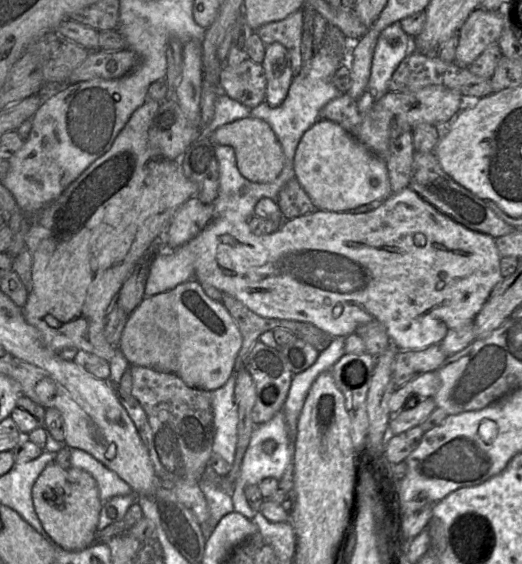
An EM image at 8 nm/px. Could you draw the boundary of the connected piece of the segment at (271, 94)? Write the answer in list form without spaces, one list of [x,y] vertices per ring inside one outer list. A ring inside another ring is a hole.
[[[277,42],[267,45],[262,66],[267,79],[265,100],[271,107],[278,107],[286,99],[293,80],[287,49]]]

